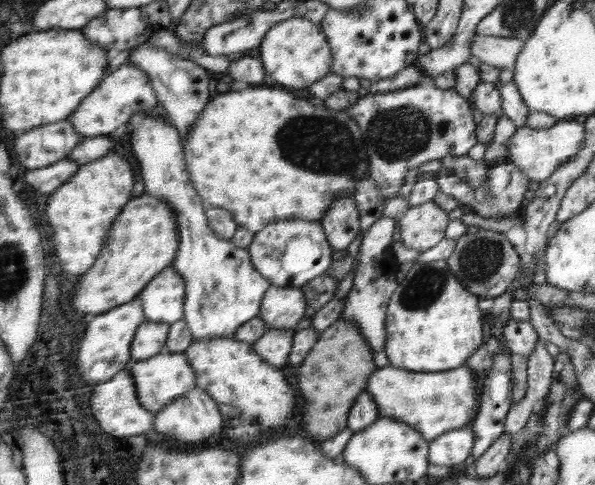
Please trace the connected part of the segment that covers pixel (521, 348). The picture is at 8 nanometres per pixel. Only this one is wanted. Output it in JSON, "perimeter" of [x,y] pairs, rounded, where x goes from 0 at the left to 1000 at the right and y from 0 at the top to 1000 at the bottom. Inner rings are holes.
{"perimeter":[[[861,654],[847,670],[847,699],[855,724],[871,728],[877,736],[891,736],[901,707],[904,707],[903,682],[894,674],[891,660],[867,660]]]}

